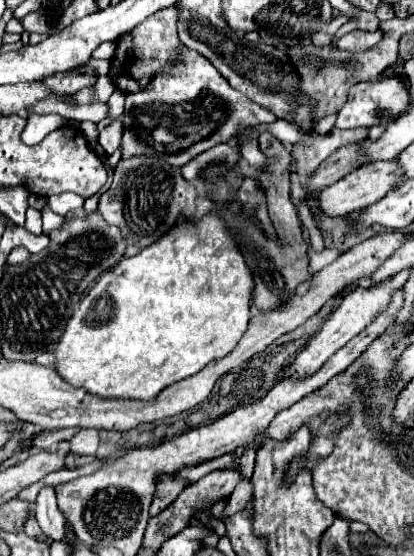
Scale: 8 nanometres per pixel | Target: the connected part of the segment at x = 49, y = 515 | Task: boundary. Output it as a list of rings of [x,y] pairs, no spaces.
[[[44,487],[38,493],[38,499],[34,503],[34,513],[38,519],[38,525],[42,529],[44,535],[48,535],[50,539],[62,539],[64,537],[64,515],[60,513],[58,505],[56,505],[56,495],[52,487]]]

